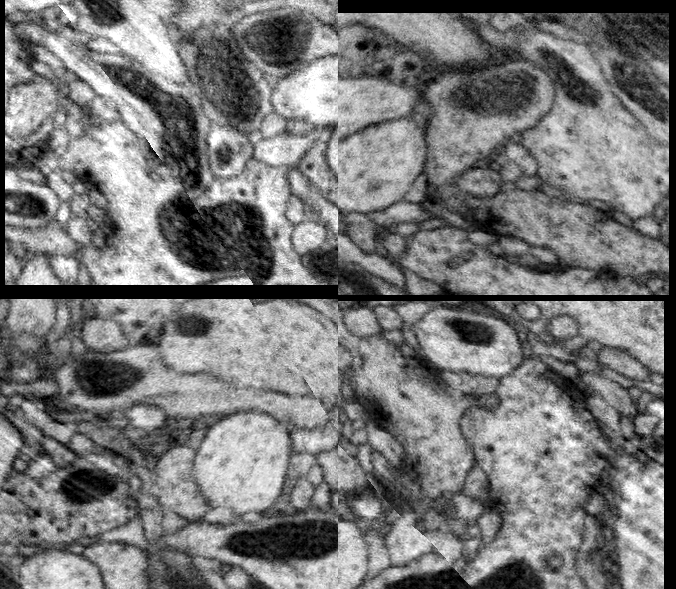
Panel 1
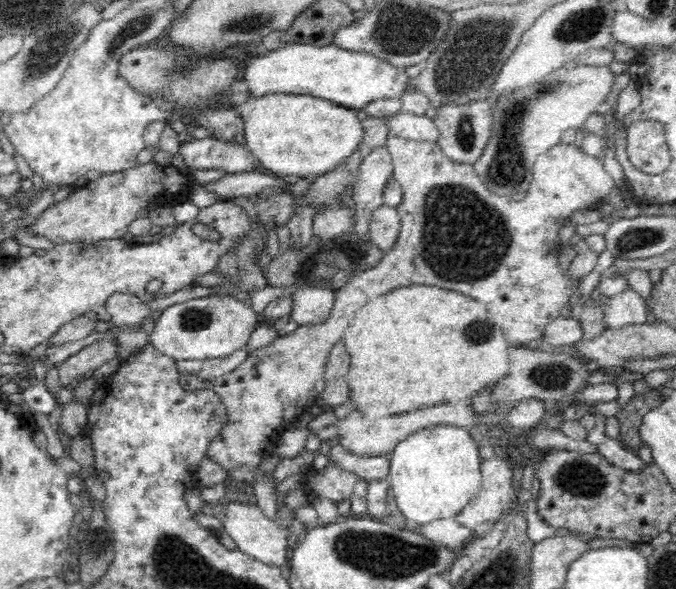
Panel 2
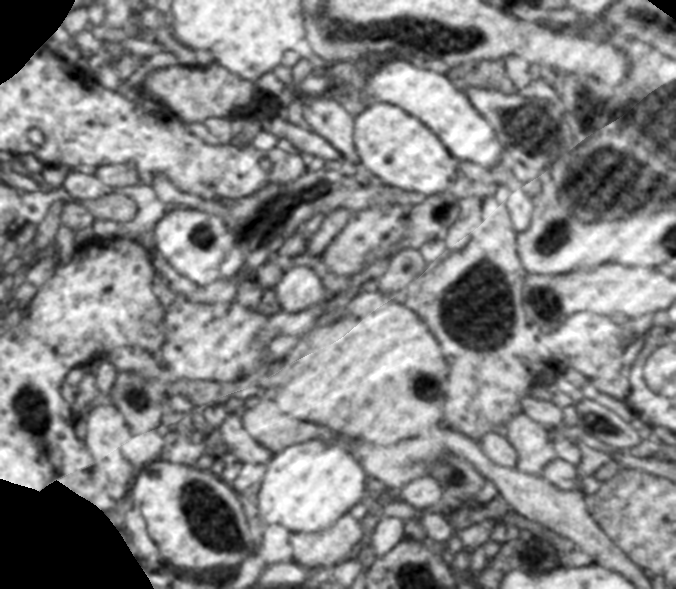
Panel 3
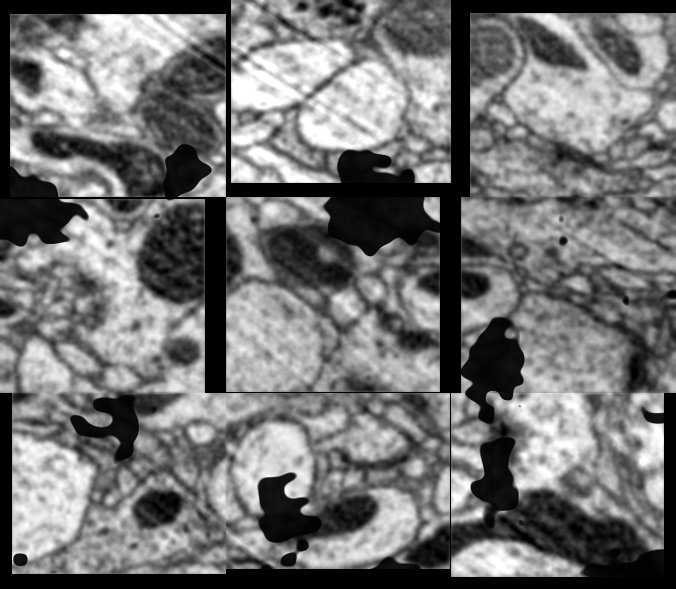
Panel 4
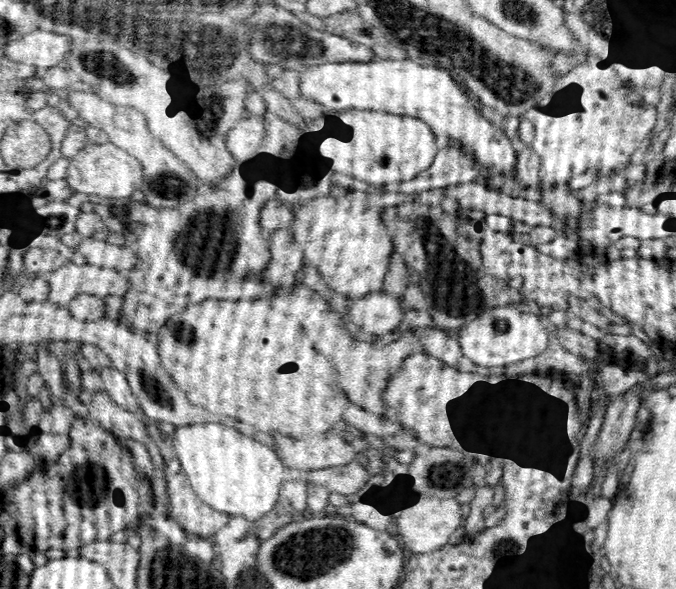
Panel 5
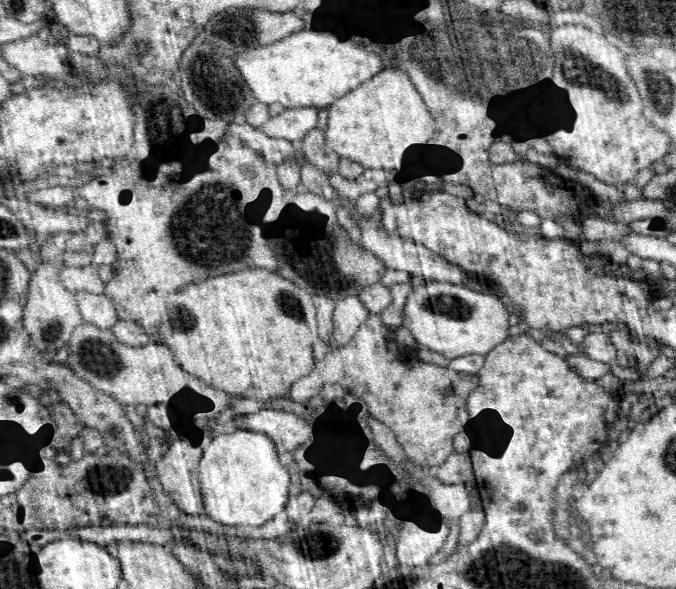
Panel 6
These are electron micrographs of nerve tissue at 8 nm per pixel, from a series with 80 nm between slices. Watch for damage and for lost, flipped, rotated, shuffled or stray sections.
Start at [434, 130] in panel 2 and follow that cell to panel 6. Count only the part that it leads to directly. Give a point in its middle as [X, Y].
[291, 124]

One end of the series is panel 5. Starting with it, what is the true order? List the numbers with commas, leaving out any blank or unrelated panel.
5, 3, 2, 1, 4, 6

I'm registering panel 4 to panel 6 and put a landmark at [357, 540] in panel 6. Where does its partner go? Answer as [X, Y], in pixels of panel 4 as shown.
[393, 498]

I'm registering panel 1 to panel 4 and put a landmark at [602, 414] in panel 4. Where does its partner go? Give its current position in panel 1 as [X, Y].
[587, 510]

